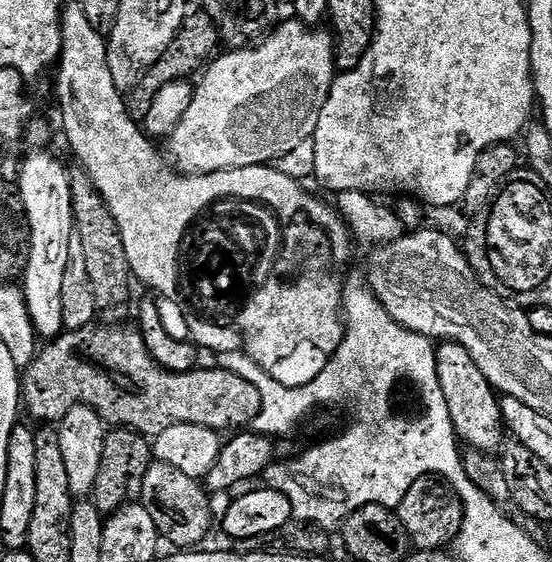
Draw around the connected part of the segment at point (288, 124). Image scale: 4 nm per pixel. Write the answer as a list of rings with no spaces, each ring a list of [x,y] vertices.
[[[290,18],[285,24],[284,21],[277,23],[270,35],[267,38],[261,39],[255,46],[249,46],[239,50],[228,50],[225,51],[225,56],[217,55],[207,65],[207,68],[209,67],[208,73],[201,78],[200,85],[198,83],[195,85],[192,93],[192,101],[190,102],[190,110],[186,110],[186,114],[182,114],[182,122],[178,122],[178,126],[173,130],[170,137],[172,156],[176,159],[177,164],[175,167],[184,174],[199,174],[201,172],[221,172],[227,168],[237,168],[238,166],[272,164],[278,158],[282,158],[282,154],[290,154],[290,150],[295,150],[300,143],[311,140],[313,134],[316,133],[318,118],[322,114],[322,106],[326,106],[326,98],[330,94],[332,84],[336,81],[338,75],[336,46],[333,33],[331,31],[322,31],[319,27],[307,26],[300,19]]]

